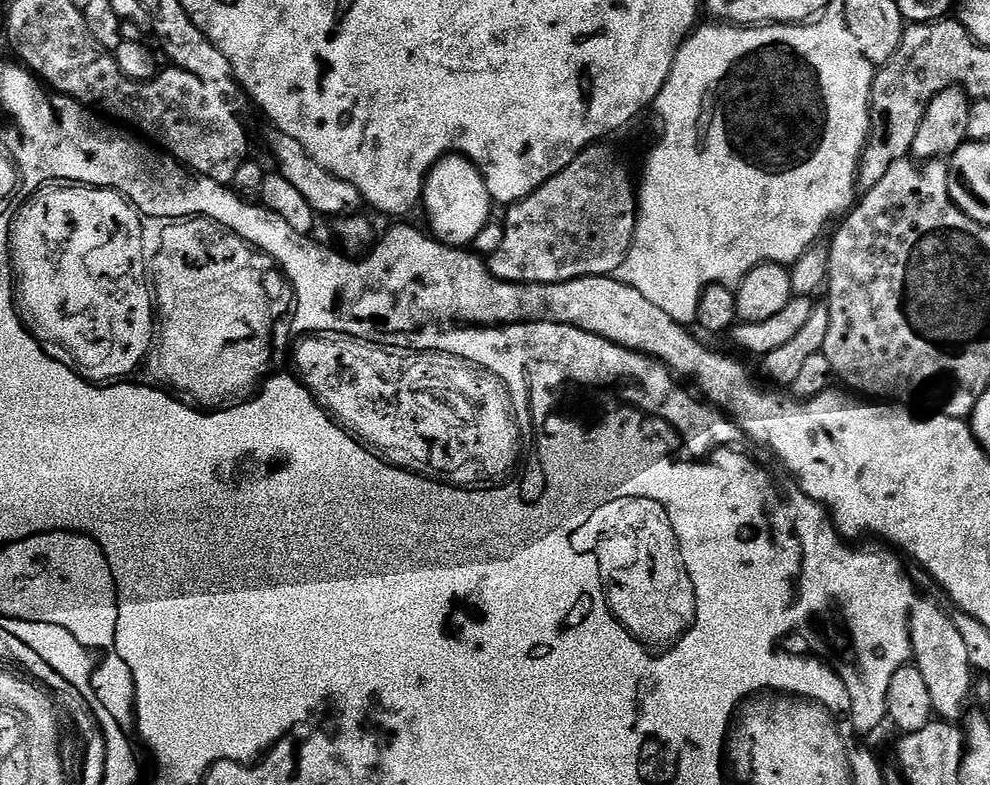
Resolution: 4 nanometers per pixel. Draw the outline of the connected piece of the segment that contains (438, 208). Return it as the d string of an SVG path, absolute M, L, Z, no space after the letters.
M449 154L439 161L428 173L424 183L422 206L427 219L442 218L435 239L448 247L469 247L478 234L489 224L494 209L488 184L476 165L467 157Z

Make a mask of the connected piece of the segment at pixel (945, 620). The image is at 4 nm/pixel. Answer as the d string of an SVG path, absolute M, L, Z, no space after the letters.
M918 598L911 608L911 646L914 666L929 687L933 713L946 722L956 722L963 717L964 704L970 696L974 671L968 660L963 637L953 624L951 615L932 600Z

